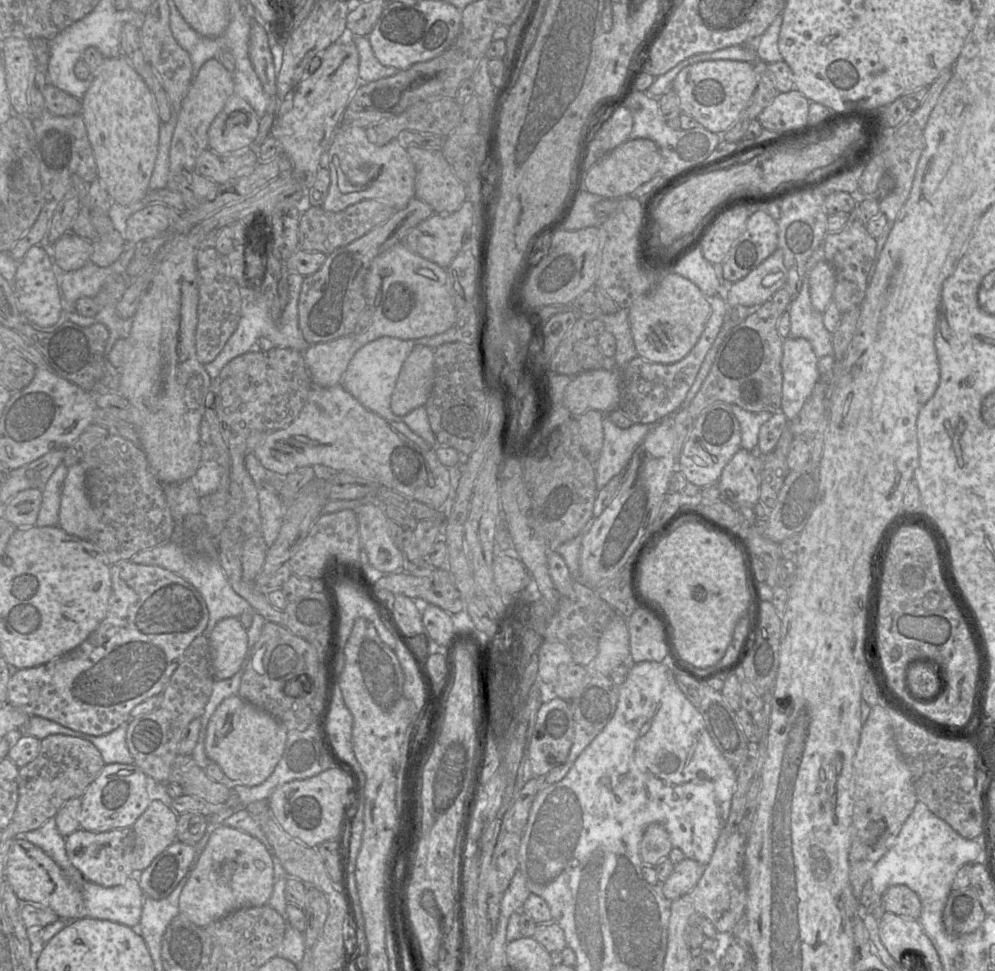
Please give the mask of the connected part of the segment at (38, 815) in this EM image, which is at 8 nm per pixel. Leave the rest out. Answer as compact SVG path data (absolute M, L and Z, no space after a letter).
M62 734L42 739L38 756L19 768L17 807L6 830L20 835L39 828L47 820L54 818L67 800L81 798L104 766L100 751L88 740Z

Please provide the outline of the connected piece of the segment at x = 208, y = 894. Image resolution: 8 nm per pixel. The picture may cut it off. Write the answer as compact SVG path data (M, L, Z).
M218 825L203 851L196 856L189 878L179 897L179 911L199 927L206 927L221 917L245 907L266 905L274 889L274 865L271 851L260 840L239 829Z

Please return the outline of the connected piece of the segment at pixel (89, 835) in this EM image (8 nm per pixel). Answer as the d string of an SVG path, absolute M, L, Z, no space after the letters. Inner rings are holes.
M132 827L105 832L91 832L79 828L65 838L66 853L72 865L80 871L85 880L102 887L116 886L124 883L130 876L136 876L132 868L134 844Z

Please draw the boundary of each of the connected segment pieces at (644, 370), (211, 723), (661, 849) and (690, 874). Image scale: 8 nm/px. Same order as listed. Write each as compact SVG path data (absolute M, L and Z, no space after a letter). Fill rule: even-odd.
M719 295L707 298L711 307L711 314L699 340L684 358L675 363L662 364L647 361L637 356L625 367L619 367L620 401L617 409L634 424L659 422L663 418L675 414L685 399L708 350L723 325L728 309L728 304Z
M237 694L225 698L209 718L204 746L207 756L221 767L228 778L243 785L257 786L272 774L280 761L285 749L287 732L275 717Z
M660 823L649 824L640 842L641 860L646 865L657 865L668 857L673 846L666 828Z
M684 858L675 865L671 875L663 882L663 896L674 901L690 892L703 875L705 867L693 859Z

